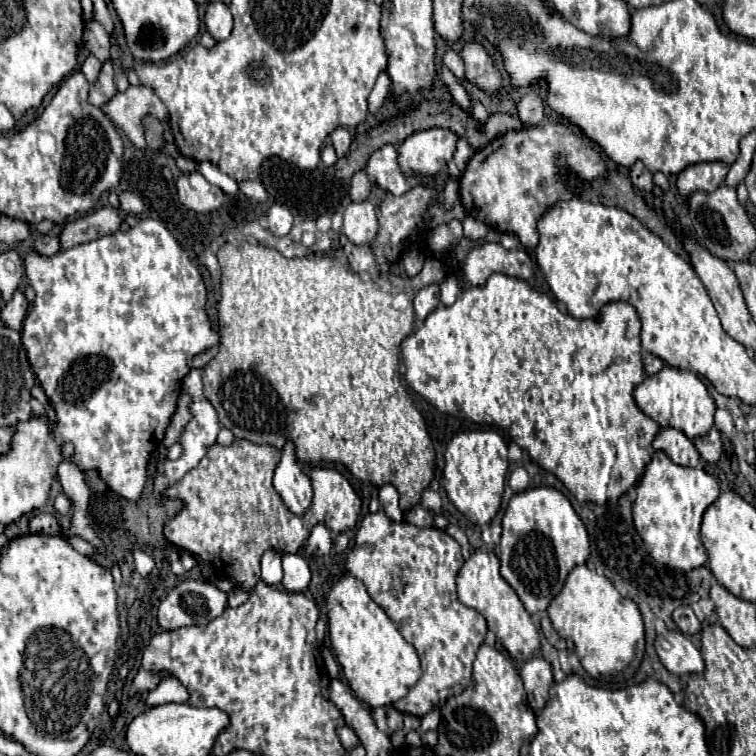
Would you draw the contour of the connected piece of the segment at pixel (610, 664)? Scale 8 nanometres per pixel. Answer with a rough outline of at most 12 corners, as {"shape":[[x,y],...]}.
{"shape":[[569,573],[547,607],[591,677],[625,669],[643,619],[607,577]]}

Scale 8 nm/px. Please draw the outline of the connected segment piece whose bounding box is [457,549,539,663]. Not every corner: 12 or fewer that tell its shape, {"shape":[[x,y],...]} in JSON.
{"shape":[[471,549],[459,601],[523,663],[539,633],[493,551]]}

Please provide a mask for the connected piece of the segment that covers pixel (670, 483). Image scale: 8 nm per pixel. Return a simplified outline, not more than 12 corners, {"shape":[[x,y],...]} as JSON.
{"shape":[[655,451],[635,529],[657,563],[703,567],[703,511],[719,495],[703,467]]}

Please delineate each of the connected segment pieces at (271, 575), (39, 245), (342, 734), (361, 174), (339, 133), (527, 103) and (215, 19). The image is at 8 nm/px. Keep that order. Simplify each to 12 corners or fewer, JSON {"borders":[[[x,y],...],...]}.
{"borders":[[[275,550],[261,558],[261,579],[279,585],[283,577],[282,556]],[[35,235],[35,251],[57,255],[59,235]],[[347,725],[337,727],[345,749],[359,743],[355,731]],[[357,171],[351,181],[351,199],[365,201],[371,193],[367,171]],[[345,127],[331,131],[337,157],[349,151],[351,135]],[[535,89],[517,103],[525,125],[539,125],[545,117],[541,93]],[[211,1],[205,27],[215,41],[231,35],[233,17],[227,5]]]}

